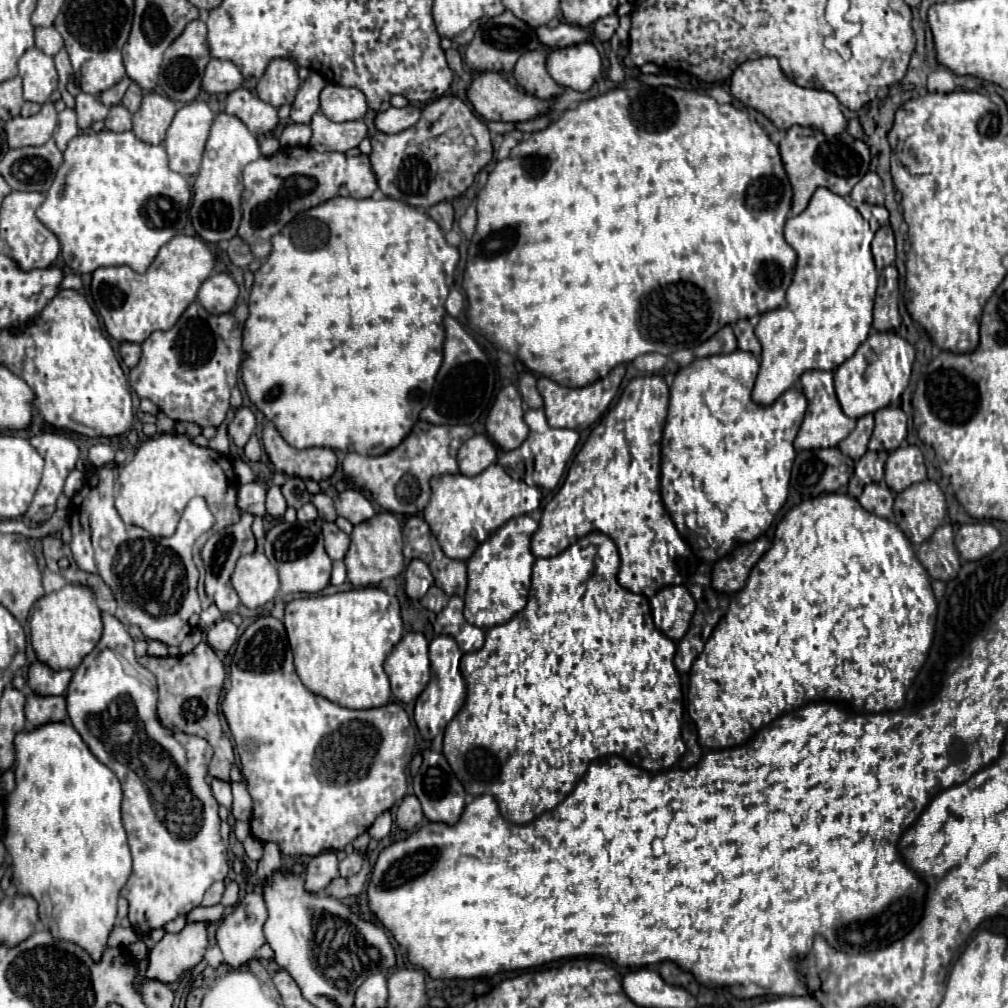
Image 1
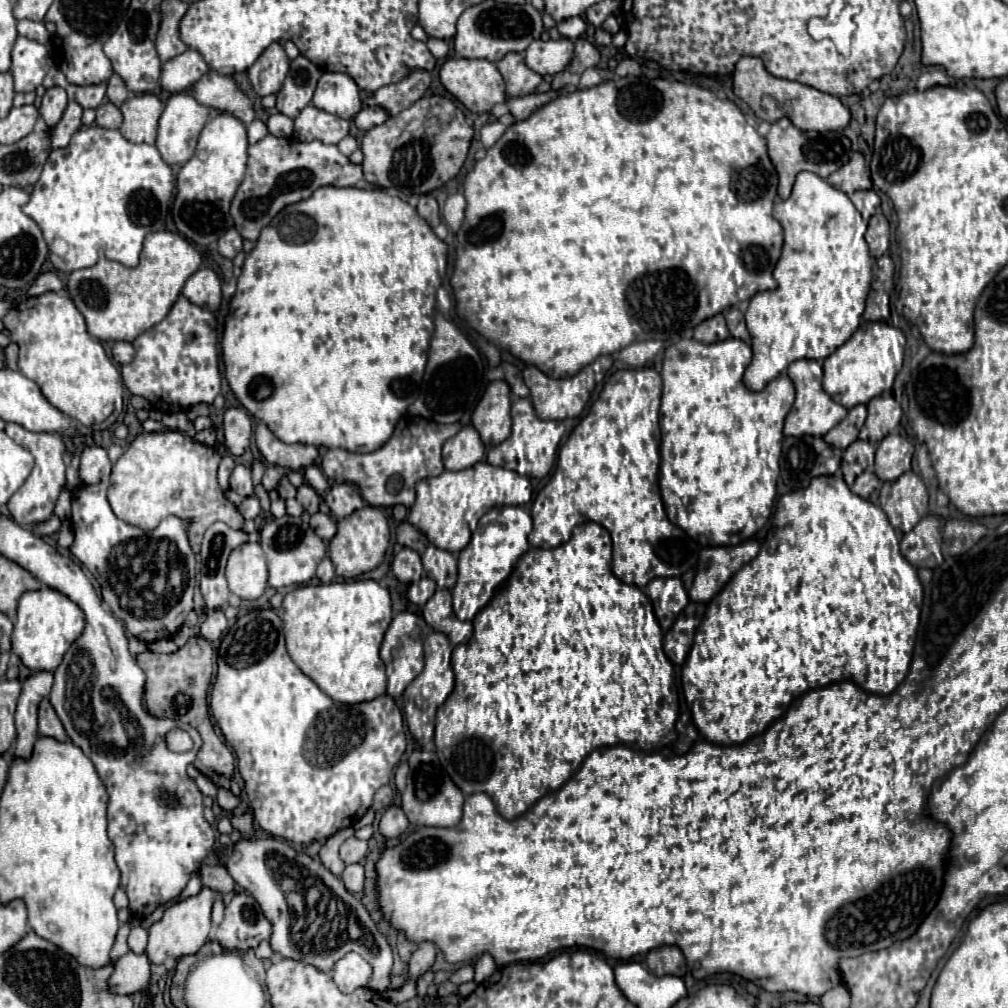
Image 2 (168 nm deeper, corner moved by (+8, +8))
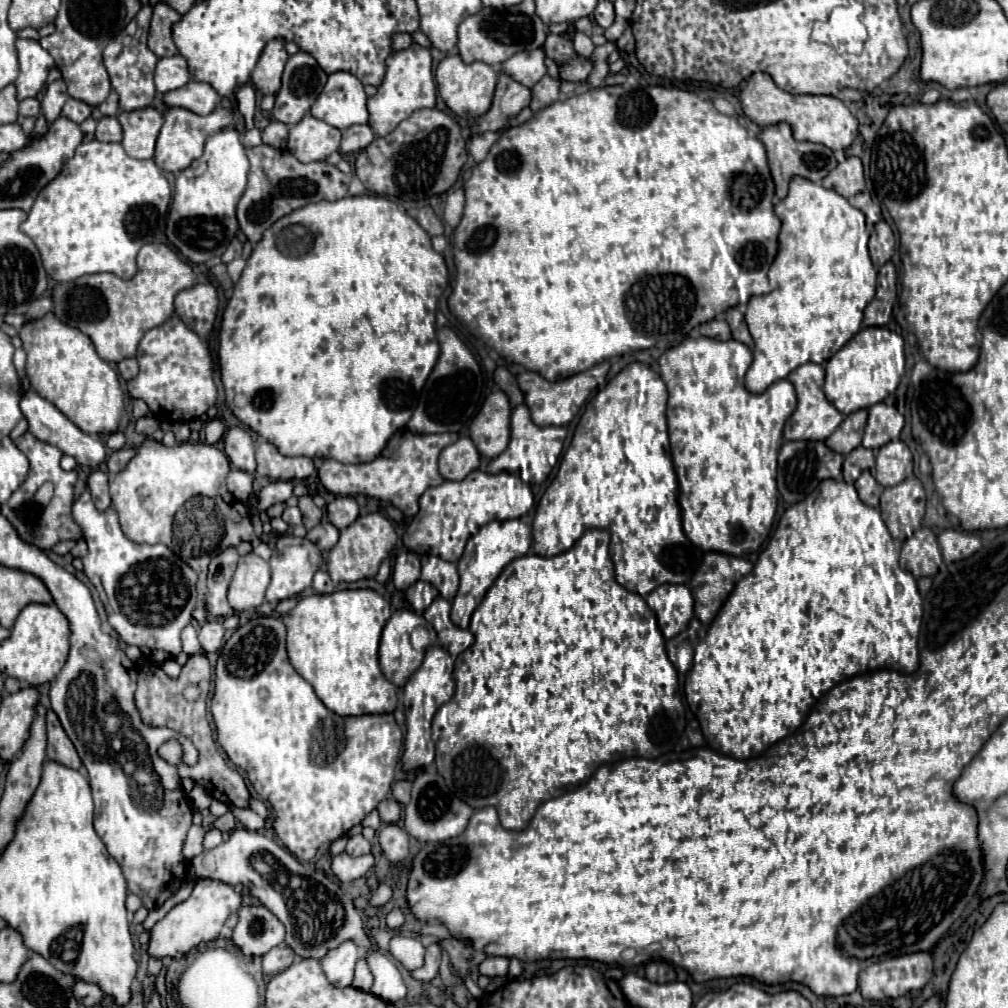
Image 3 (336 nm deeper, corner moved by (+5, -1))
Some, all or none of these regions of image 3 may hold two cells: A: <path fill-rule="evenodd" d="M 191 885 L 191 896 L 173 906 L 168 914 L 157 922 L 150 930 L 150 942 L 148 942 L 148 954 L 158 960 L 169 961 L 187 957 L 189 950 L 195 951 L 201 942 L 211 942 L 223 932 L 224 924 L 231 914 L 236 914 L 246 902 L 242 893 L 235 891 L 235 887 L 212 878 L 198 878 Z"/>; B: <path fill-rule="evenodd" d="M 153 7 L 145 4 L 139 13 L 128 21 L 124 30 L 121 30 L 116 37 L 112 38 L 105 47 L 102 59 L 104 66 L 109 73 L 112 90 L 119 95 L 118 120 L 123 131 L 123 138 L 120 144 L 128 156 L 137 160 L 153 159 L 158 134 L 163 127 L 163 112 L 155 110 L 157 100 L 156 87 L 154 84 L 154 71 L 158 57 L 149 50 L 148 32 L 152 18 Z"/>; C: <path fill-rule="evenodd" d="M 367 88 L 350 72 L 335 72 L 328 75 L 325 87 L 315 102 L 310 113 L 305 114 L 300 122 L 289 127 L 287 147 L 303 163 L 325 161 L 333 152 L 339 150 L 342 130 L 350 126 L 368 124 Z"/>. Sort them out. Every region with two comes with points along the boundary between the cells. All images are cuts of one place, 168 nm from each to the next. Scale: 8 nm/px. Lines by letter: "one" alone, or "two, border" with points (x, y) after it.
A: one
B: two, border (153, 105), (136, 109), (120, 112)
C: two, border (309, 113), (337, 127), (341, 131)

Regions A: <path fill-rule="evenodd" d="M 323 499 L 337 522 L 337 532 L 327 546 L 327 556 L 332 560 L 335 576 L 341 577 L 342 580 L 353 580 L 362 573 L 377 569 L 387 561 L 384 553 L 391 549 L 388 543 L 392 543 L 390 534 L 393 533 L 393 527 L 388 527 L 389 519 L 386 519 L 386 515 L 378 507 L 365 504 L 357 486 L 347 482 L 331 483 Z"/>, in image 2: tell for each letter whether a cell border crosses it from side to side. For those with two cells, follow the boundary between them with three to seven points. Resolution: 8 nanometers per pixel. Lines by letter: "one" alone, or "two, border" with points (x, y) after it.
A: two, border (365, 506), (354, 510), (336, 521)

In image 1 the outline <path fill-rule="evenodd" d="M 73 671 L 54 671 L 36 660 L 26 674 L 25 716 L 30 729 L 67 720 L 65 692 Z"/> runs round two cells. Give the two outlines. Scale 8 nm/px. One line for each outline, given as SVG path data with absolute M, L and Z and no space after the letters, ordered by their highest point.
M36 660L26 674L27 690L41 696L65 696L73 671L54 671Z
M28 692L25 716L30 729L64 722L67 720L65 696L41 696Z

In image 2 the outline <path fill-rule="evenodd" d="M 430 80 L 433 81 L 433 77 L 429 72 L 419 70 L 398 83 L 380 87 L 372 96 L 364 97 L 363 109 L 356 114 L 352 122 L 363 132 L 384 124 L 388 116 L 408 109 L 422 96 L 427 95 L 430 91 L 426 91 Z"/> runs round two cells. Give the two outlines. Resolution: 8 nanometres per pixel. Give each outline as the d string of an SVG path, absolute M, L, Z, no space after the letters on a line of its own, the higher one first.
M416 71L400 82L380 87L372 96L364 97L363 106L380 106L389 116L396 115L427 95L430 80L433 81L433 77L429 72Z
M363 106L352 122L356 124L357 129L366 132L375 126L384 124L388 116L388 111L380 106Z

